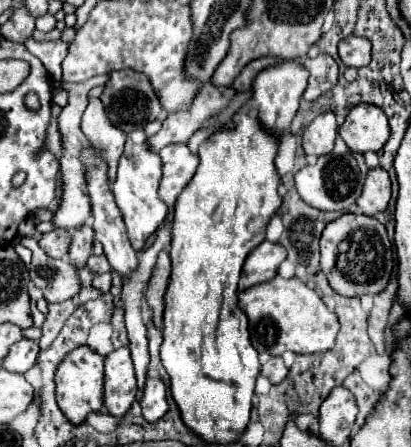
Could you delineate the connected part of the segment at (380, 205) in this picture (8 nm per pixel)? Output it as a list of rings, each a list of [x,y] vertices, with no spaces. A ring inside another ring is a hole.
[[[382,168],[370,170],[364,182],[362,196],[356,200],[360,210],[366,216],[376,216],[378,212],[384,212],[390,202],[390,178]]]

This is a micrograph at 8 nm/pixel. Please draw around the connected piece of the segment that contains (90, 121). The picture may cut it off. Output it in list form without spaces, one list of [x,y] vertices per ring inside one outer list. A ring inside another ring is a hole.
[[[90,98],[90,104],[88,104],[88,108],[84,112],[84,118],[82,118],[82,132],[100,152],[104,152],[104,158],[108,162],[110,186],[112,186],[114,178],[116,178],[118,160],[124,152],[126,134],[122,130],[116,130],[110,124],[110,120],[104,112],[104,106],[98,98]]]

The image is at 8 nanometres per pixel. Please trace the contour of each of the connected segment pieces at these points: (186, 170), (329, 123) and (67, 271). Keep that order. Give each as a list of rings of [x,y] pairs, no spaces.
[[[170,144],[162,148],[160,158],[164,162],[164,178],[160,184],[160,198],[168,204],[174,206],[178,194],[184,190],[184,186],[192,180],[196,166],[198,166],[198,156],[190,154],[186,144]]]
[[[332,112],[320,114],[306,130],[302,136],[302,148],[306,156],[324,156],[334,150],[334,140],[338,132],[338,122]]]
[[[22,238],[22,244],[32,250],[30,278],[44,292],[48,302],[64,302],[80,292],[78,272],[72,264],[48,258],[36,238]]]

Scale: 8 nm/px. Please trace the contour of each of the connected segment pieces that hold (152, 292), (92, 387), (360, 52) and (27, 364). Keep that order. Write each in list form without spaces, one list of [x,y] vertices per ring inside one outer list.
[[[162,250],[158,254],[158,262],[154,266],[150,284],[146,288],[146,302],[150,304],[152,312],[154,312],[154,324],[156,328],[162,328],[162,316],[164,316],[164,294],[168,288],[168,280],[170,280],[170,254],[166,250]]]
[[[88,346],[70,352],[56,372],[56,400],[60,410],[72,424],[84,424],[88,414],[100,412],[104,408],[102,388],[104,388],[104,358],[92,352]]]
[[[348,36],[344,38],[340,44],[338,44],[338,54],[340,54],[340,60],[346,64],[346,66],[352,66],[352,68],[362,68],[370,62],[370,50],[372,50],[372,44],[370,40],[366,38],[356,38],[356,36]]]
[[[22,338],[18,344],[14,344],[8,352],[8,356],[4,358],[4,368],[10,372],[18,372],[24,374],[26,370],[30,370],[36,364],[36,356],[40,352],[38,342]]]

